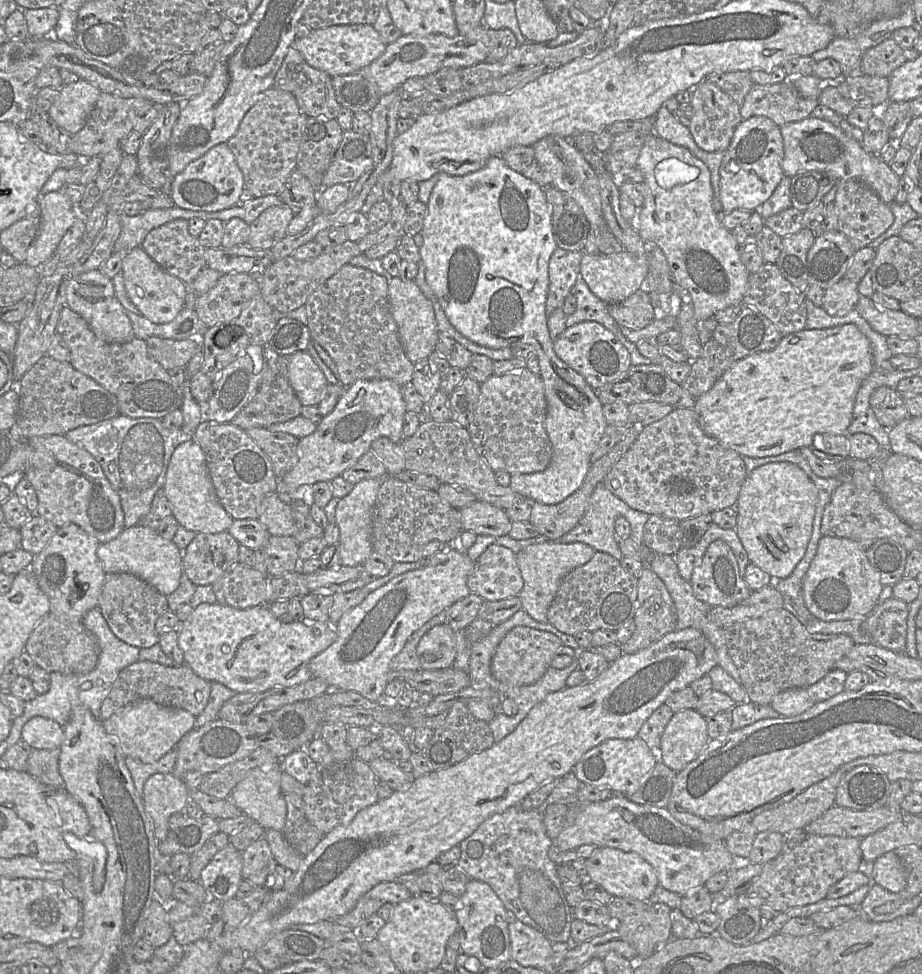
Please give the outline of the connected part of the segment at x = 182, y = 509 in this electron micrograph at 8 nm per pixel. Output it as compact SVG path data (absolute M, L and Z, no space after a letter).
M188 440L176 447L168 464L163 488L171 505L172 515L179 525L197 534L228 532L234 519L219 502L203 450L195 441Z

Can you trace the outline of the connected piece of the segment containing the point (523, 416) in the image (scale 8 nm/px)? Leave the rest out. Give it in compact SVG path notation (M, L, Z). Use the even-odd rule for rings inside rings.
M526 367L519 372L504 375L491 375L480 384L480 395L472 420L466 427L479 456L493 471L506 471L509 474L531 474L545 470L552 458L552 446L544 427L546 399L543 382L539 375Z

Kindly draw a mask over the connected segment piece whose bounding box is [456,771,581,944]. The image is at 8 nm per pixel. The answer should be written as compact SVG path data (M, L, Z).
M574 771L562 777L561 782L552 790L545 802L537 809L524 810L520 804L504 812L496 813L485 820L468 838L460 842L461 855L456 863L469 879L478 880L491 886L505 908L514 913L521 922L543 934L552 944L571 940L573 909L568 904L562 882L557 875L557 865L548 857L548 850L554 843L546 832L544 813L554 803L578 805L577 792L581 781Z

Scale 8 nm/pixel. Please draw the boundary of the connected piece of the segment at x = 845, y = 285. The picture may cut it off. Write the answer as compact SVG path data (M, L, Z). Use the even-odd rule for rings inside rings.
M843 277L824 290L822 308L831 316L841 317L855 308L859 297L858 284Z

